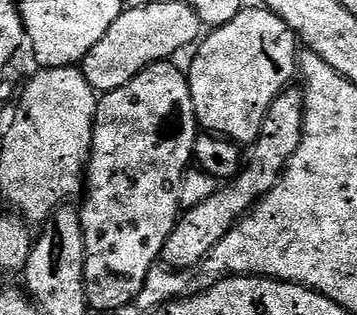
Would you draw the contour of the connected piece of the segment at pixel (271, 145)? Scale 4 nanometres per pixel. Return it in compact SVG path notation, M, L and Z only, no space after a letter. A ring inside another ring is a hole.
M294 86L287 87L277 96L260 126L258 141L252 145L254 157L249 157L248 166L243 167L228 186L219 187L218 192L195 208L187 208L181 213L178 225L172 230L168 242L164 242L161 263L170 270L191 270L202 259L213 253L215 246L232 230L234 225L247 215L262 197L267 196L276 186L286 169L286 163L296 154L302 137L302 119L306 113L306 102L301 91Z

